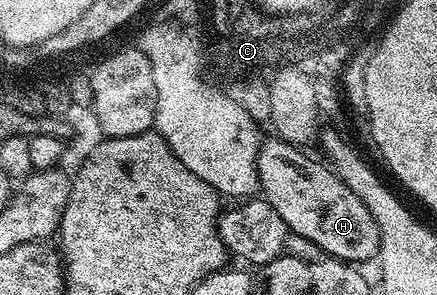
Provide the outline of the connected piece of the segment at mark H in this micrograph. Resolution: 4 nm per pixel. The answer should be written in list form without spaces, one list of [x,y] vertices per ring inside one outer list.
[[[271,136],[268,142],[264,141],[256,156],[256,172],[259,176],[259,190],[268,204],[277,208],[277,216],[285,220],[288,231],[297,236],[305,236],[313,244],[319,246],[324,255],[337,258],[348,264],[363,264],[376,257],[379,253],[379,229],[375,223],[373,212],[365,208],[365,204],[351,189],[346,186],[330,165],[322,166],[314,162],[300,147],[284,142],[278,136]]]

